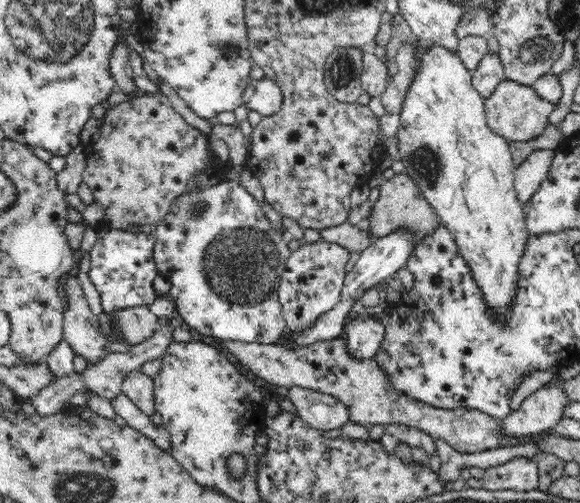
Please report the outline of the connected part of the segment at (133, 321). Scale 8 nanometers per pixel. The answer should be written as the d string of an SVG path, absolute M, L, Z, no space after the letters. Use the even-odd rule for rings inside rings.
M148 305L123 308L115 312L115 316L123 337L130 346L141 344L154 336L163 322L150 311Z

